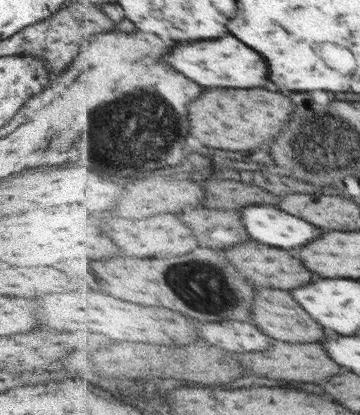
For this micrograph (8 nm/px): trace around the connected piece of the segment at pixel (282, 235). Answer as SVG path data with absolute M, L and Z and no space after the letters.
M253 204L241 209L249 235L265 245L293 249L319 237L319 229L273 204Z

